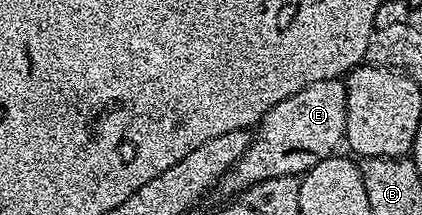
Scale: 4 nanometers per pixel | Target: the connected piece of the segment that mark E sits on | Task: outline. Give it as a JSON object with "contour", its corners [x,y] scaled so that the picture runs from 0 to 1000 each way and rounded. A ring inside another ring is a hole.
{"contour":[[[810,363],[742,377],[742,395],[723,395],[694,451],[675,451],[675,470],[656,470],[637,526],[614,558],[595,628],[595,665],[578,684],[564,740],[528,805],[524,874],[538,916],[557,916],[588,888],[609,842],[637,842],[637,823],[675,823],[678,814],[716,819],[735,800],[765,740],[787,735],[794,702],[815,660],[822,619],[822,395]]]}

